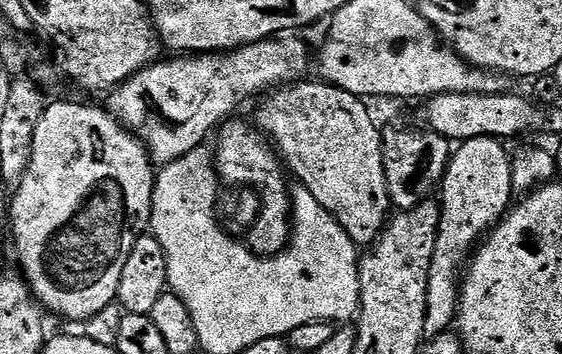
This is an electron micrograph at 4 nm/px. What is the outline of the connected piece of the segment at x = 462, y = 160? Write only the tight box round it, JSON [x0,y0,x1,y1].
[423,137,512,338]

